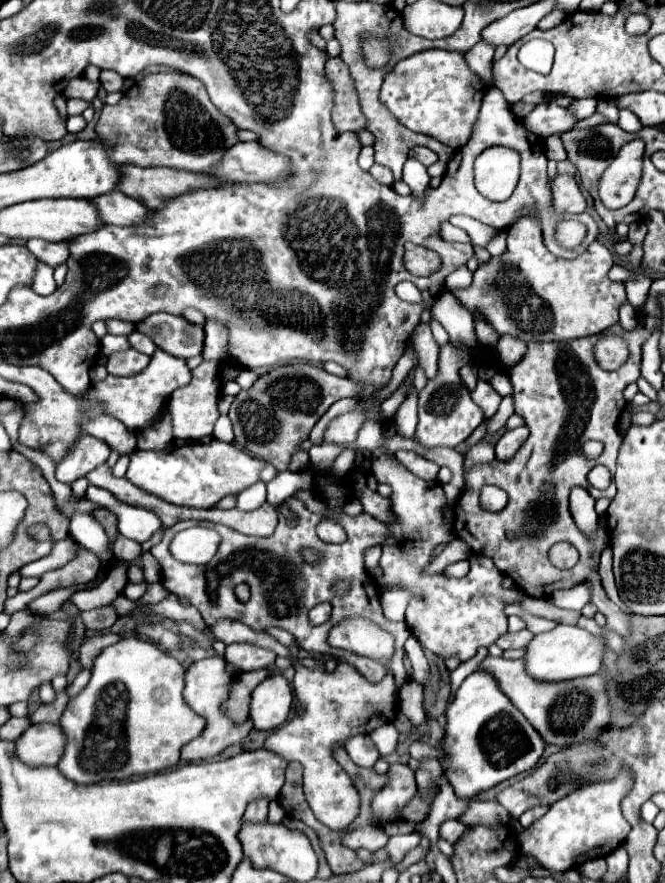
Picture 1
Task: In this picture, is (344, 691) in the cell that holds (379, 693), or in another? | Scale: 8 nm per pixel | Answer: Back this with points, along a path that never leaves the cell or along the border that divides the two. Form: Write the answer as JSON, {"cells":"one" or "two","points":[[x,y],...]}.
{"cells":"one","points":[[362,688]]}

